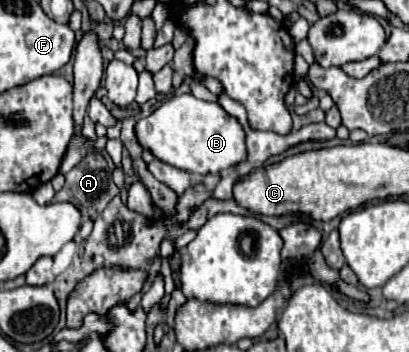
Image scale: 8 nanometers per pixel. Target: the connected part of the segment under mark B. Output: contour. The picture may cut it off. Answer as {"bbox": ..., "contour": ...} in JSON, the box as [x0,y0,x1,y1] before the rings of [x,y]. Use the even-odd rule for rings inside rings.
{"bbox":[136,94,246,174],"contour":[[[192,94],[174,96],[154,110],[148,118],[136,122],[136,136],[158,160],[178,166],[192,174],[220,174],[226,168],[246,162],[246,132],[242,124],[222,106],[200,100]]]}

